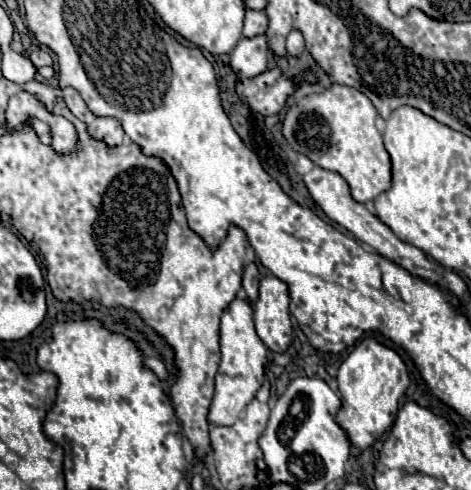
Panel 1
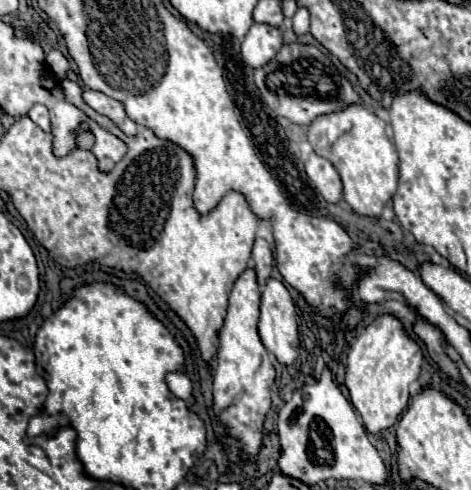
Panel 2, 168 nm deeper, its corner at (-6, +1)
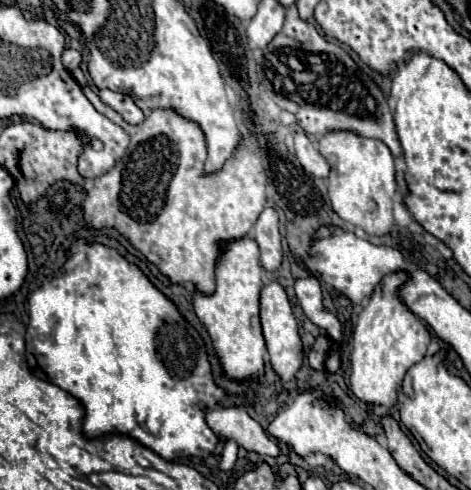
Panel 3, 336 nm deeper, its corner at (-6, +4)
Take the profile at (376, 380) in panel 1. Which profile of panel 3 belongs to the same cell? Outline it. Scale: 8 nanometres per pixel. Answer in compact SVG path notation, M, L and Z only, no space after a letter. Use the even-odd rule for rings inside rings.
M403 270L387 274L373 290L369 304L361 310L355 324L351 348L351 390L357 398L373 406L391 408L397 402L405 372L423 360L431 340L425 324L397 296L407 278L409 274Z

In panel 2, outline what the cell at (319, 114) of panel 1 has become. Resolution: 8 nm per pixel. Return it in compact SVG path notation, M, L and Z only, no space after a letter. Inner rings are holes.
M365 103L347 105L341 111L319 115L307 127L313 151L333 163L343 181L343 199L361 215L377 217L397 191L399 157L385 133L385 121Z

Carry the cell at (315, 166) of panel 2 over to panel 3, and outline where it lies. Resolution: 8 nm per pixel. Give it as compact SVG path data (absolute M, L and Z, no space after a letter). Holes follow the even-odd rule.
M305 132L295 134L295 154L297 154L297 158L299 158L299 162L301 162L301 166L305 168L307 174L327 178L329 164L319 154L319 150L313 146L313 142L305 136Z

